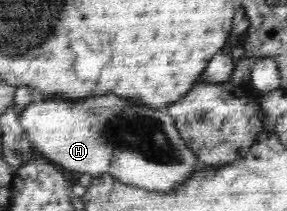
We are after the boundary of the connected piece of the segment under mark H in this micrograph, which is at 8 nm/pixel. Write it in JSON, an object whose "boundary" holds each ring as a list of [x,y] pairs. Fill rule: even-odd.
{"boundary":[[[92,95],[88,99],[38,98],[17,114],[18,121],[39,158],[50,161],[70,176],[88,173],[92,178],[111,175],[120,183],[141,187],[146,191],[170,192],[184,183],[194,172],[197,159],[180,137],[175,121],[166,109],[148,109],[116,95]]]}

